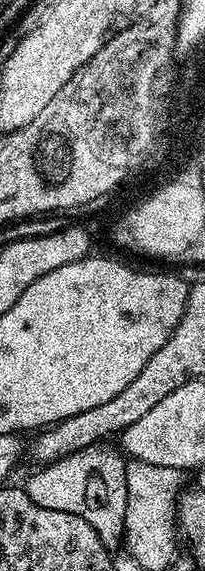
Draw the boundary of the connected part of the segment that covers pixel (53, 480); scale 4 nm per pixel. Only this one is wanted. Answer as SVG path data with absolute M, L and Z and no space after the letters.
M87 449L72 453L66 459L45 464L24 483L24 489L36 505L84 517L100 537L105 547L118 549L125 537L125 505L128 488L125 484L127 460L121 454L113 455L102 449Z

